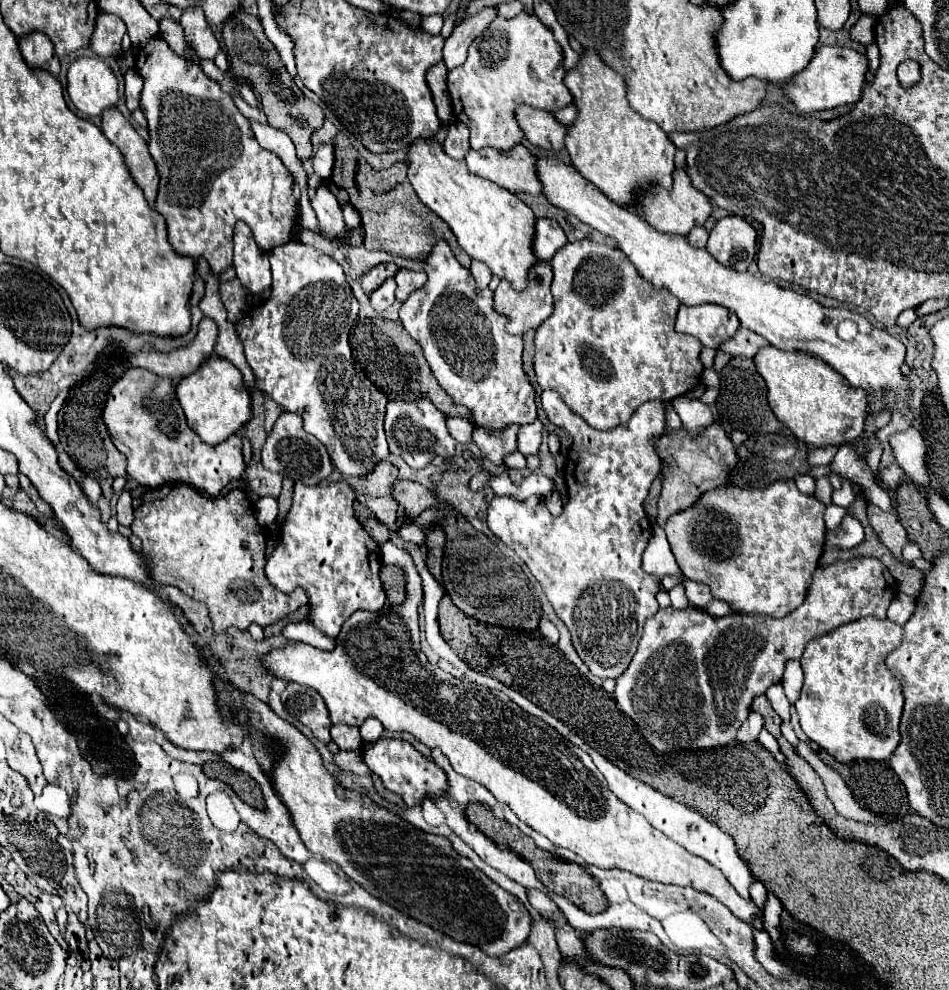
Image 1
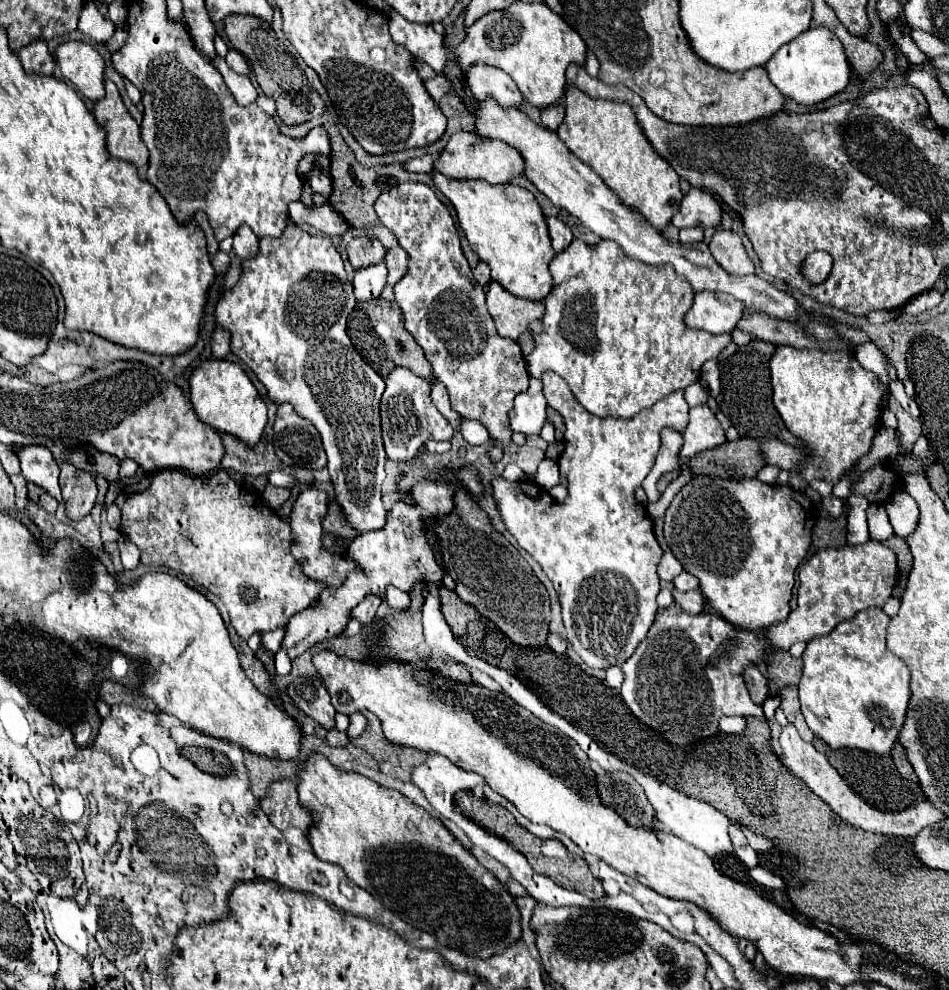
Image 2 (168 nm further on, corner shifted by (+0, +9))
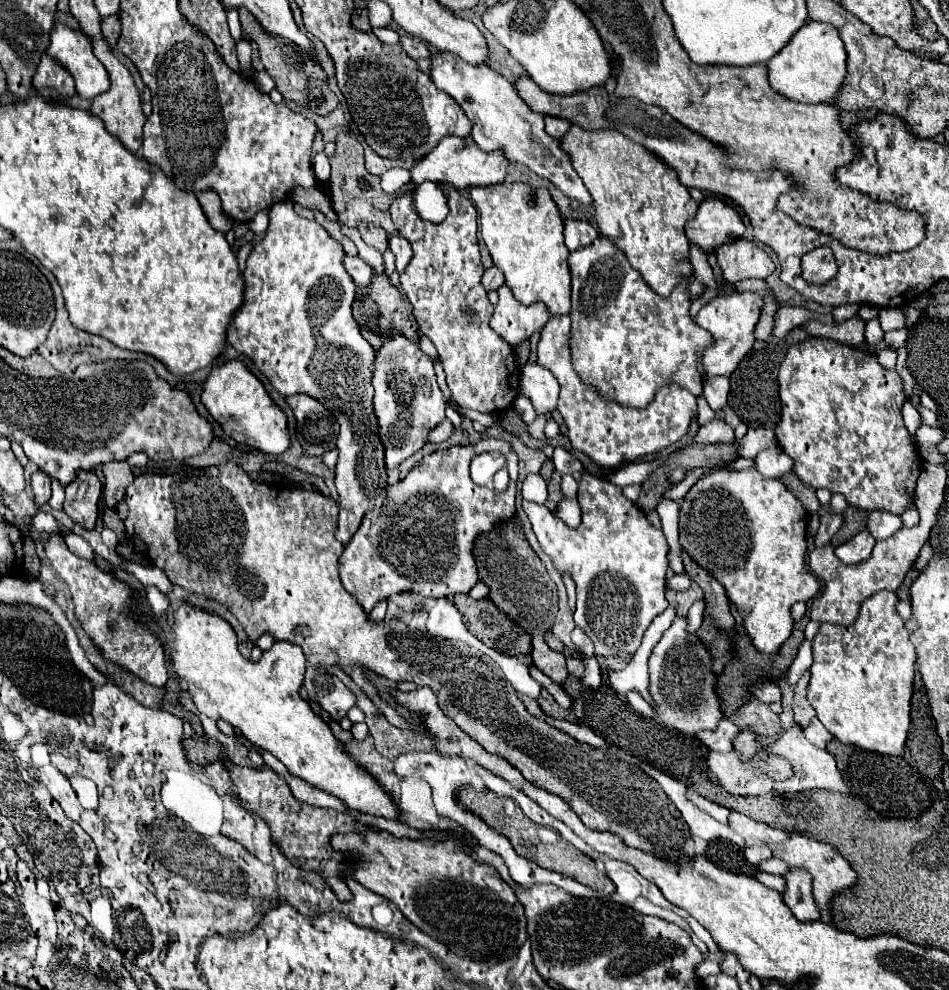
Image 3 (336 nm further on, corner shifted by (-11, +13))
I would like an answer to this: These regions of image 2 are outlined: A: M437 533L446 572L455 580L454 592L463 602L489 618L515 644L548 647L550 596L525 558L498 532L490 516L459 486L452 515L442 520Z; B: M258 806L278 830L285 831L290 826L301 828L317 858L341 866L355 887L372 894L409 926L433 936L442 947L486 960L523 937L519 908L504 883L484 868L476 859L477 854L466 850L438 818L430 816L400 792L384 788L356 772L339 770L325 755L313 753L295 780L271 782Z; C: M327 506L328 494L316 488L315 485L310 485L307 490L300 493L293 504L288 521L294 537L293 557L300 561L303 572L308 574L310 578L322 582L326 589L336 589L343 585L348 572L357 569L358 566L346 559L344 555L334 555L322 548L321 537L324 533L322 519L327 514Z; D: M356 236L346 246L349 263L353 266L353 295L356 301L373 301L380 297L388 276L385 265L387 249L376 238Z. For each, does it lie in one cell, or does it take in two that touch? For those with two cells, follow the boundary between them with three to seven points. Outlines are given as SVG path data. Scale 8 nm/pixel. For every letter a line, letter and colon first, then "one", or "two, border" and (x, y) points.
A: one
B: two, border (295, 780), (298, 801), (308, 810), (315, 821), (309, 829), (308, 837)
C: one
D: two, border (383, 261), (368, 265), (354, 269)

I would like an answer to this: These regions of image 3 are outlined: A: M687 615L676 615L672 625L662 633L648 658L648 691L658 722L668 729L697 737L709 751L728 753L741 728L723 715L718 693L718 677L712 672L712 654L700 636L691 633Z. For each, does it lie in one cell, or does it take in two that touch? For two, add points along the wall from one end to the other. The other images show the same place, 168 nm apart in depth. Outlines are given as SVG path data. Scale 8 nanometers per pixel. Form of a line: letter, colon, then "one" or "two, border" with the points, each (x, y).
A: two, border (723, 715), (712, 730), (703, 729), (697, 736)

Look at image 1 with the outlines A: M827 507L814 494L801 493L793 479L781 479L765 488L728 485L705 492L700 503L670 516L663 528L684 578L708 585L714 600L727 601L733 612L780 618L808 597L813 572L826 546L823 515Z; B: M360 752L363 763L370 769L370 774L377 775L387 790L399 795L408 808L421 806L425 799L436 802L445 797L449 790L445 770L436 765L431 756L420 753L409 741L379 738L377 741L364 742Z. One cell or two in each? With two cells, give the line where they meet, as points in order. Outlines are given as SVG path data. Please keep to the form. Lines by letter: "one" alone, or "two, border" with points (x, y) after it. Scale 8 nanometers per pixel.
A: one
B: one

